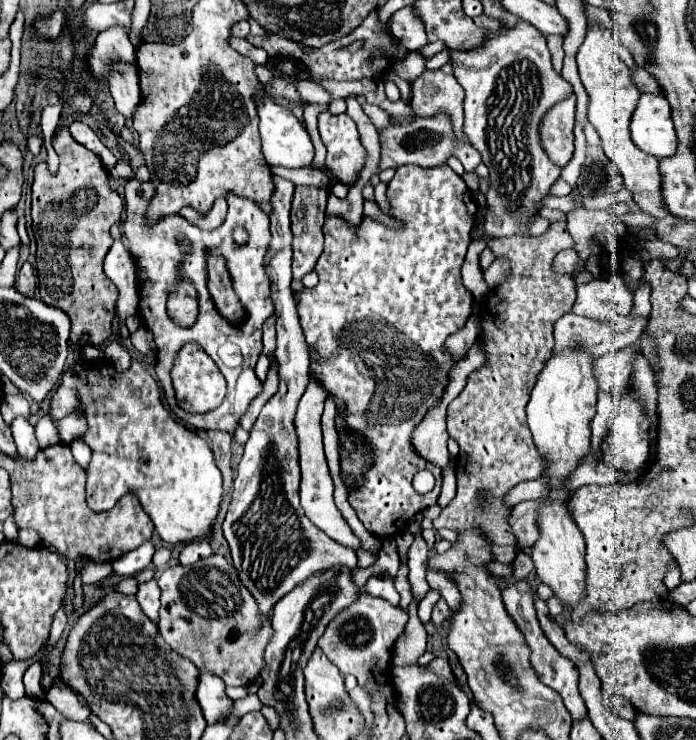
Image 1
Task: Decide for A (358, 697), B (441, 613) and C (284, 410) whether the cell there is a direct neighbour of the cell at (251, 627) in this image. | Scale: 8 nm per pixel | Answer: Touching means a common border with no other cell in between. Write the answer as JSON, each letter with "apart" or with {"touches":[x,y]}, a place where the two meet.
{"A":"apart","B":"apart","C":{"touches":[249,590]}}

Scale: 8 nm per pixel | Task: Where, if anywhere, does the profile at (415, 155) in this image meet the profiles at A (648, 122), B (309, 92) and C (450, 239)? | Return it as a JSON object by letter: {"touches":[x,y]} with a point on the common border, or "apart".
{"A":"apart","B":{"touches":[326,89]},"C":{"touches":[422,167]}}

